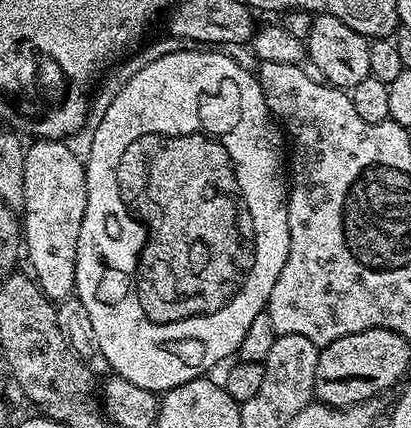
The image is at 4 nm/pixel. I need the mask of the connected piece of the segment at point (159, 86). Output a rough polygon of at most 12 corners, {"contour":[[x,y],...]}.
{"contour":[[222,50],[150,60],[85,157],[76,300],[161,394],[290,253],[288,148]]}

